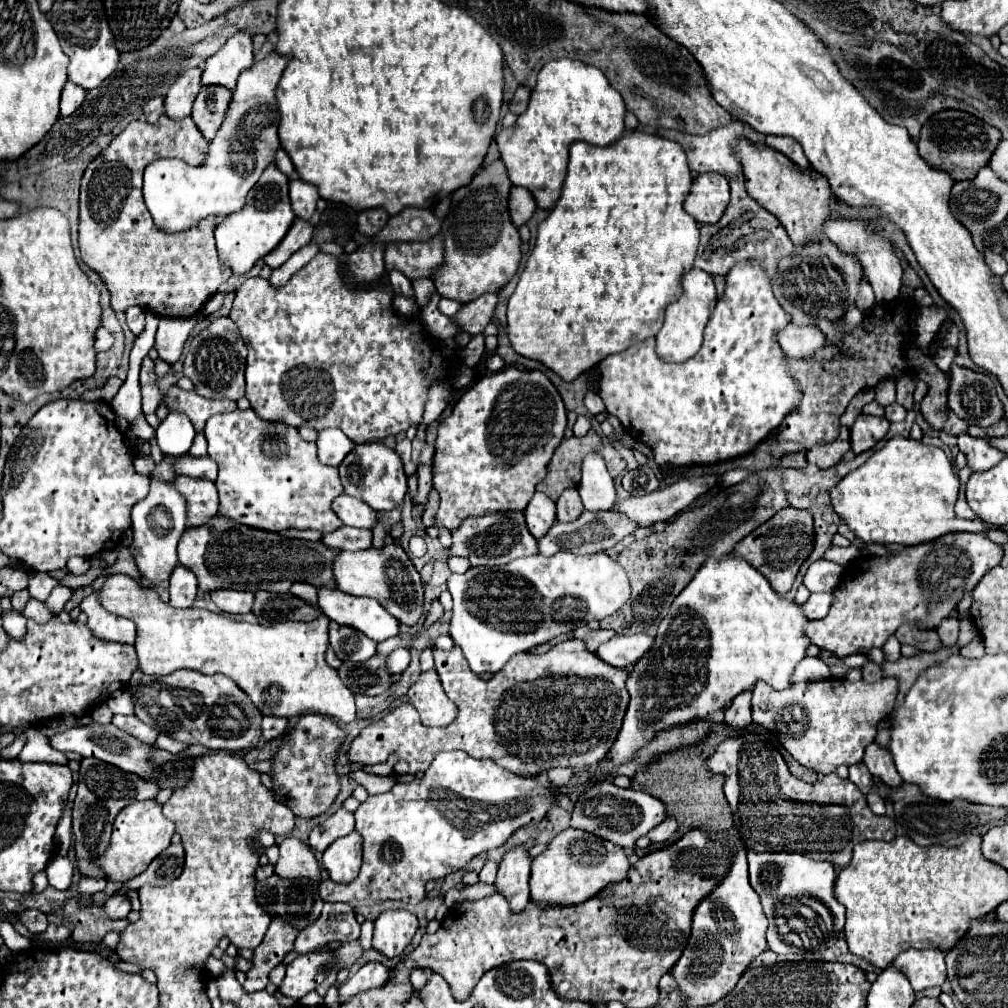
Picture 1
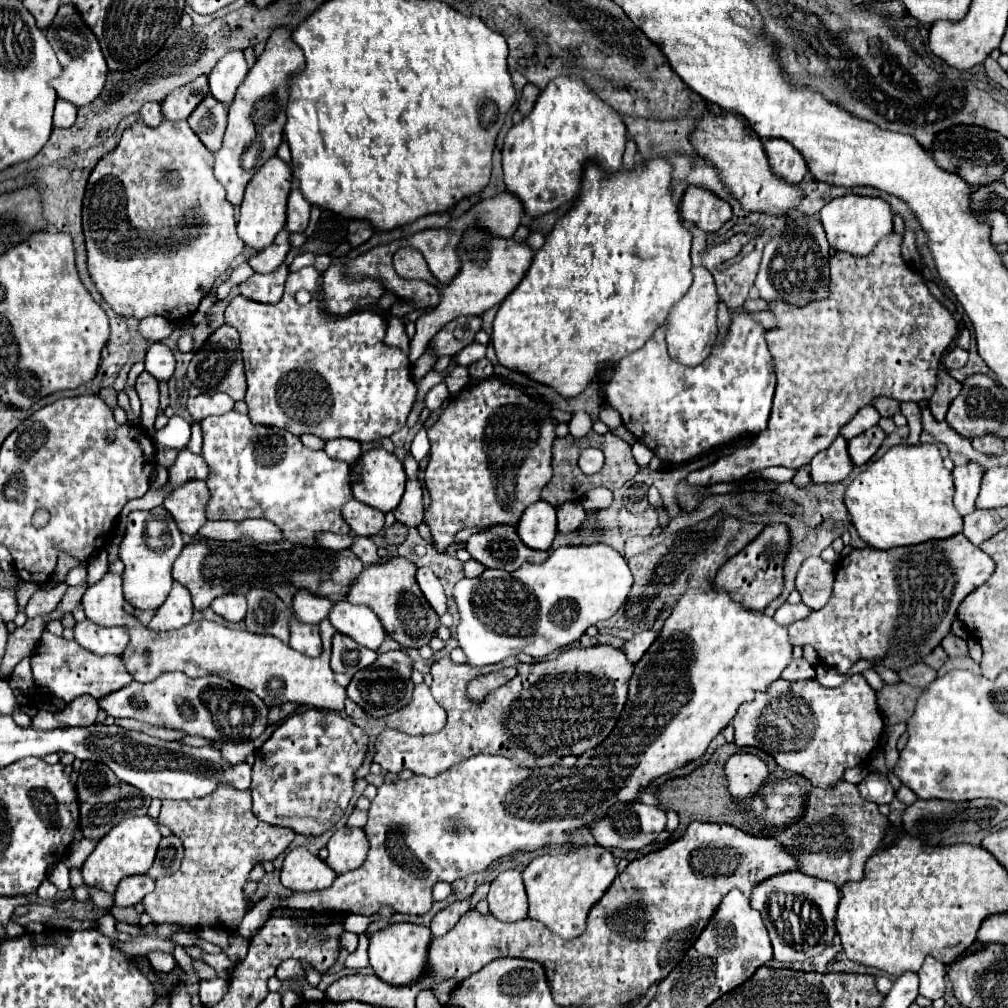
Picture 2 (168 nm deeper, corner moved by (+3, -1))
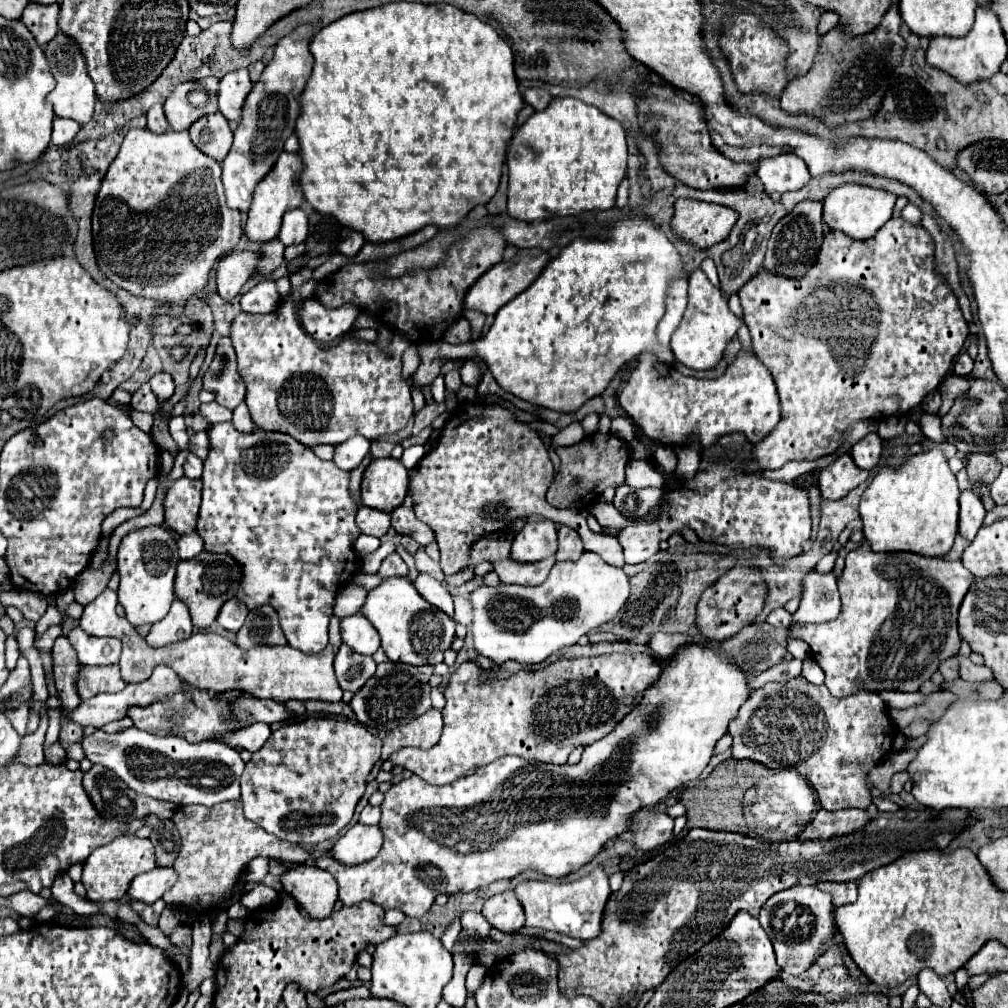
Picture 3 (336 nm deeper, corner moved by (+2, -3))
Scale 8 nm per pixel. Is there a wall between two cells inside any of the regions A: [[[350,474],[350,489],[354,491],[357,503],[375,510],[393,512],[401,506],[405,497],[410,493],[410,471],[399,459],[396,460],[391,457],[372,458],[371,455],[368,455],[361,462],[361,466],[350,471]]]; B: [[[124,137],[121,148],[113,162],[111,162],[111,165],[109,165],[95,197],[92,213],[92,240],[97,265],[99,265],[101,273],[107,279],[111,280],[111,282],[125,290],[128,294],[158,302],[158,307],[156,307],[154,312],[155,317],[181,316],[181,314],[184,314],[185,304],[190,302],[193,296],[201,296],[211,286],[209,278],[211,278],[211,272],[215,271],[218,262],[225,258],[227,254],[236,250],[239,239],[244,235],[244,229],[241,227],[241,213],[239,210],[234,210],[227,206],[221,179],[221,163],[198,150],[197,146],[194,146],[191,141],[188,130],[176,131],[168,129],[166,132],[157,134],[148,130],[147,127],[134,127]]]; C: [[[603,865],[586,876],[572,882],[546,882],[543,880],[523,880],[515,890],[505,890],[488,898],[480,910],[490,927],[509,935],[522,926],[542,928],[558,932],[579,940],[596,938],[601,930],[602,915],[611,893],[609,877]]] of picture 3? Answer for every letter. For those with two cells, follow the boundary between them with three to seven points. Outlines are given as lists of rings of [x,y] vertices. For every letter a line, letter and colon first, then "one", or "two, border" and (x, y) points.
A: two, border (372, 458), (362, 473), (359, 484), (360, 502)
B: one
C: two, border (515, 890), (514, 894), (523, 910), (524, 924)

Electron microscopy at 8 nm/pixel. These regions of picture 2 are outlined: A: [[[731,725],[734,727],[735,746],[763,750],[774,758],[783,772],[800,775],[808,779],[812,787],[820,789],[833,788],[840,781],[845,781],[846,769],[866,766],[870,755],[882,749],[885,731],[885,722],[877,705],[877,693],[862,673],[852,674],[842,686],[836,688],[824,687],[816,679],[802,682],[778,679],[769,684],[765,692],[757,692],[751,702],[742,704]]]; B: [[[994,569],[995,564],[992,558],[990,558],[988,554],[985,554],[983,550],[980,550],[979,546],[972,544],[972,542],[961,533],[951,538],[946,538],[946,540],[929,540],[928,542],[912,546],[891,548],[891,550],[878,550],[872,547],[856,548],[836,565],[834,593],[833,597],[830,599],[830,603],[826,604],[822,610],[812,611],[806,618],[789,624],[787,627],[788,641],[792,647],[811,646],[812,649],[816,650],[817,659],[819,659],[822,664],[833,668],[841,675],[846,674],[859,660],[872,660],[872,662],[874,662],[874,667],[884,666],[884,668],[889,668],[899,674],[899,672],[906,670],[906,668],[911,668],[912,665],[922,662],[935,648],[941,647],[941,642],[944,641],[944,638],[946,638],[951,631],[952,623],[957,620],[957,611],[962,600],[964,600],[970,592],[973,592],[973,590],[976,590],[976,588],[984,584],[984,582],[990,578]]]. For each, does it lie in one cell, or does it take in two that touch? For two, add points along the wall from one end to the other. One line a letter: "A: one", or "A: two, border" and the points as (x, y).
A: one
B: one

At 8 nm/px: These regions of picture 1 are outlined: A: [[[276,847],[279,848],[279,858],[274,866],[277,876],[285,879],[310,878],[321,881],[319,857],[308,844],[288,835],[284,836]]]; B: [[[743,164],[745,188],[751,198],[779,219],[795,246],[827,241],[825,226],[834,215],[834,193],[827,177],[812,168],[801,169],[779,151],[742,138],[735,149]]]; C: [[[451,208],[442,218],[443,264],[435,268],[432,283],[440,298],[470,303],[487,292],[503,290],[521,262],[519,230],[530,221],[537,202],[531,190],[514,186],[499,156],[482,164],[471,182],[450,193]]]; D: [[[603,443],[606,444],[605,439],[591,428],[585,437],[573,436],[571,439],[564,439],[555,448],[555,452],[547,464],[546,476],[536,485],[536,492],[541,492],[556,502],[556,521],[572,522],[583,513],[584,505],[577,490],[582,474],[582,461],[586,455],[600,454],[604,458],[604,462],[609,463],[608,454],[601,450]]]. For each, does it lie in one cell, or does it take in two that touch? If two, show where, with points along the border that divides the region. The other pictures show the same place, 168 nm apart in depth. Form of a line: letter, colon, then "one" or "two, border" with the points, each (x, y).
A: one
B: one
C: two, border (514, 186), (510, 190), (508, 211), (510, 220), (517, 228)
D: two, border (576, 488), (574, 486), (568, 487), (558, 496), (556, 501)

